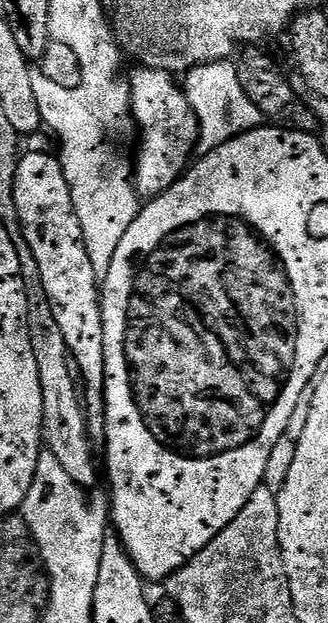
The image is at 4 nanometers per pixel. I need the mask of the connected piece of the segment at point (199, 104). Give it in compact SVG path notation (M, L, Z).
M228 60L211 61L208 65L197 65L190 69L183 77L183 92L197 116L198 154L215 151L223 143L262 124L263 114L255 107L255 103L251 103L251 99L247 99L239 83L236 64Z

